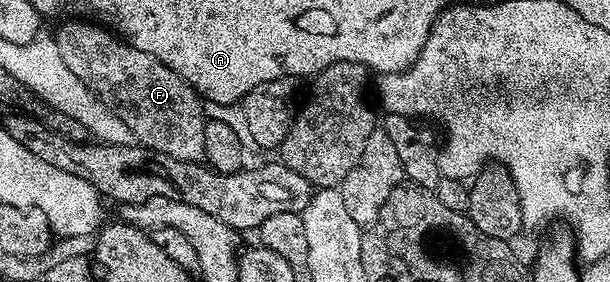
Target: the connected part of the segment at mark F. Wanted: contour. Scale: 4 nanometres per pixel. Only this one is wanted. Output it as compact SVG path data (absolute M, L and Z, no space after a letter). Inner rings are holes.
M70 18L59 24L62 25L56 39L64 66L76 74L79 83L88 86L92 94L116 112L137 143L172 158L205 161L203 105L187 80L168 70L168 66L152 54L136 50L136 46L126 43L101 24L82 18Z

